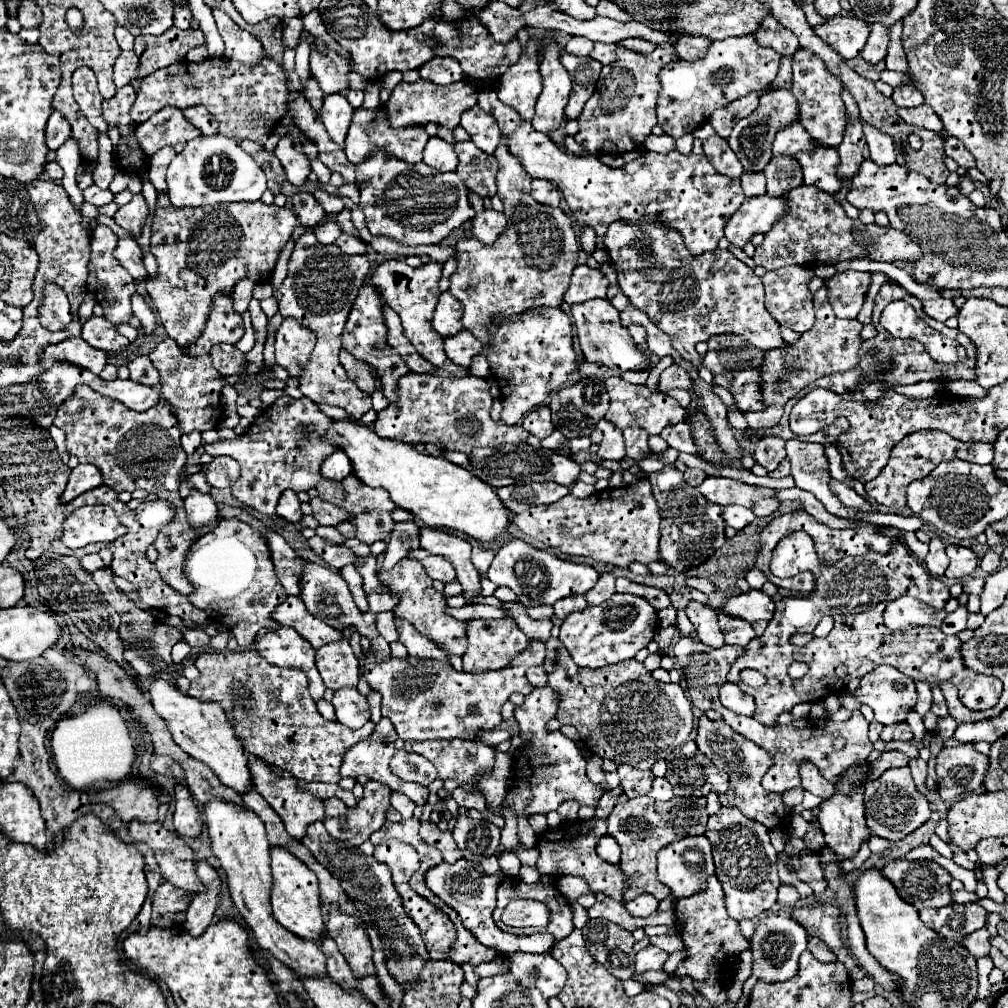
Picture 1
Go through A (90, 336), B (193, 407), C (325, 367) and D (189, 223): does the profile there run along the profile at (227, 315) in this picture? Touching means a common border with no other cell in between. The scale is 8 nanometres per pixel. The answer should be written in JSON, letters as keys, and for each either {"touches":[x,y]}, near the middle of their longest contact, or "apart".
{"A":"apart","B":{"touches":[193,355]},"C":"apart","D":{"touches":[207,320]}}

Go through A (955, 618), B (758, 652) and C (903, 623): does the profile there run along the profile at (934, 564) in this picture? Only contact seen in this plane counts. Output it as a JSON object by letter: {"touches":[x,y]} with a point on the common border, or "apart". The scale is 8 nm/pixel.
{"A":"apart","B":{"touches":[928,571]},"C":"apart"}

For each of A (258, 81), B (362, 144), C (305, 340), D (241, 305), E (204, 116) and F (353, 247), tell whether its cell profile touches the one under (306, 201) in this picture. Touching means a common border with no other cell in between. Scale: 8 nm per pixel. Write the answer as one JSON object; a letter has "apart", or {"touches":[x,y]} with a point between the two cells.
{"A":"apart","B":"apart","C":"apart","D":"apart","E":"apart","F":"apart"}

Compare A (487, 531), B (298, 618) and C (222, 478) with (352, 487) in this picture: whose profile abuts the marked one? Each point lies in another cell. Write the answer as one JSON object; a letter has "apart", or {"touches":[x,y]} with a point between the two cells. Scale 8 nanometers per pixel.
{"A":{"touches":[376,486]},"B":"apart","C":"apart"}

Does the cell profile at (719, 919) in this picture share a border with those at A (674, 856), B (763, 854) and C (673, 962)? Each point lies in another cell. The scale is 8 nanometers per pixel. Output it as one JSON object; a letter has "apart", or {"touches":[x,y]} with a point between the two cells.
{"A":{"touches":[697,892]},"B":{"touches":[724,899]},"C":{"touches":[682,961]}}

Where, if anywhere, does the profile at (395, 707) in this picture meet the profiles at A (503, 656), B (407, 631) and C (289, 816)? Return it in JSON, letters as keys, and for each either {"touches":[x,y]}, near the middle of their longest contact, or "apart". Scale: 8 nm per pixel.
{"A":{"touches":[501,668]},"B":{"touches":[428,658]},"C":"apart"}

